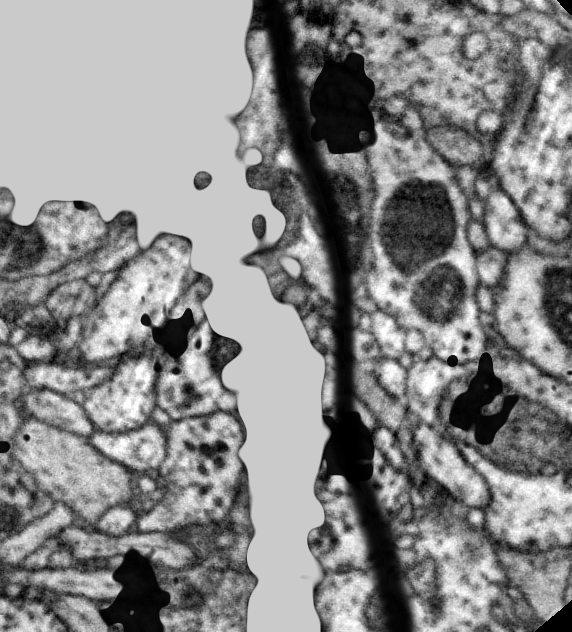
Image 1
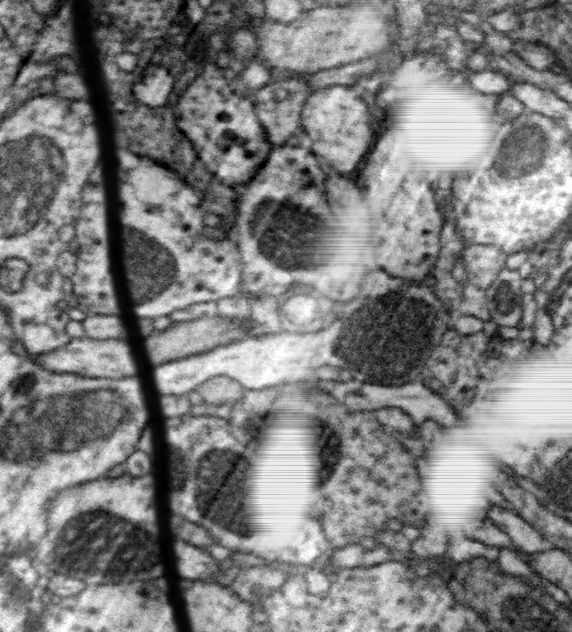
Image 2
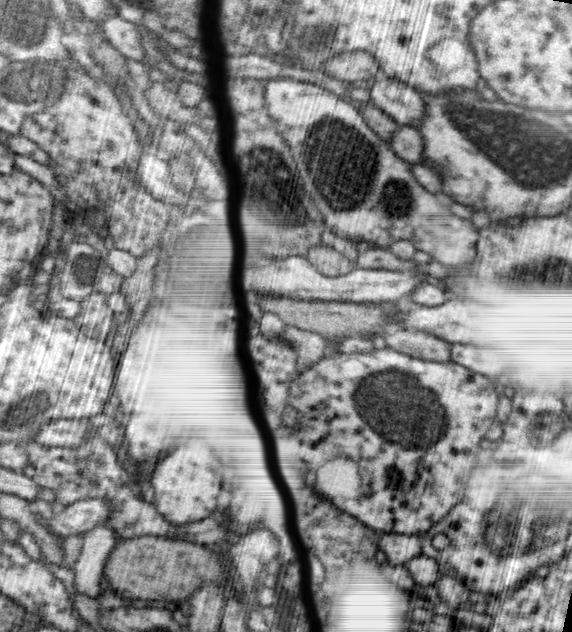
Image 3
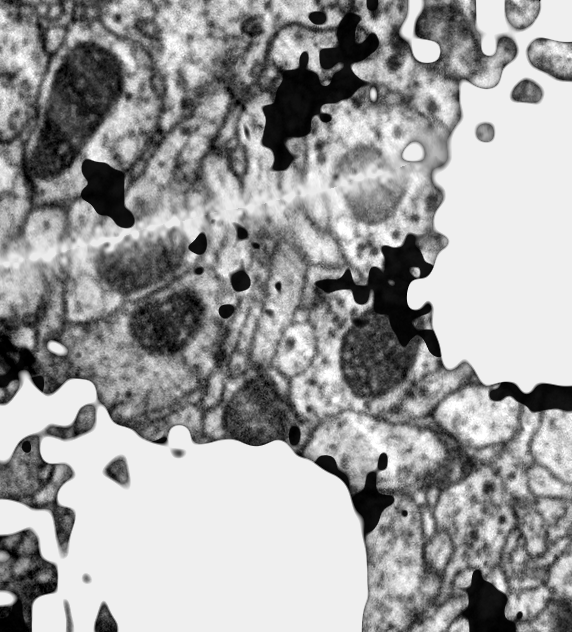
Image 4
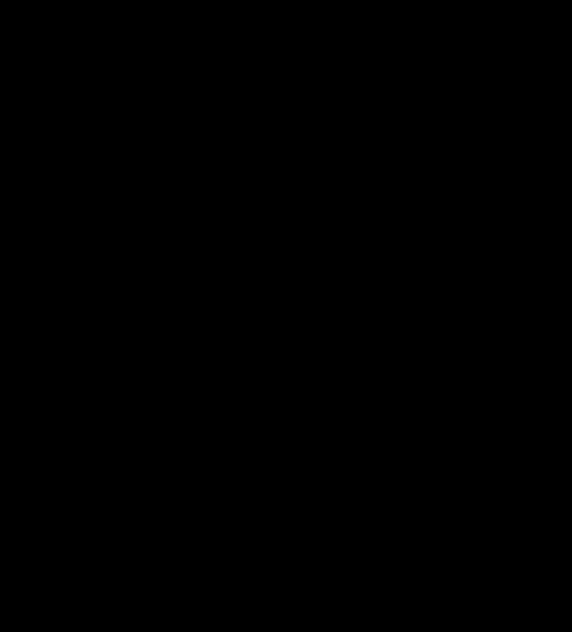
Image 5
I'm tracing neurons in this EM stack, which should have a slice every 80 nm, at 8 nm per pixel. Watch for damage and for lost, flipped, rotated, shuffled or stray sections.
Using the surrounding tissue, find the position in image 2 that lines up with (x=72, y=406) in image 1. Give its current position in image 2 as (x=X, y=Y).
(x=362, y=82)

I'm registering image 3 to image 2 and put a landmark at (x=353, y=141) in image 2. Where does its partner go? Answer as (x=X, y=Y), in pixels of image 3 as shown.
(x=184, y=463)

